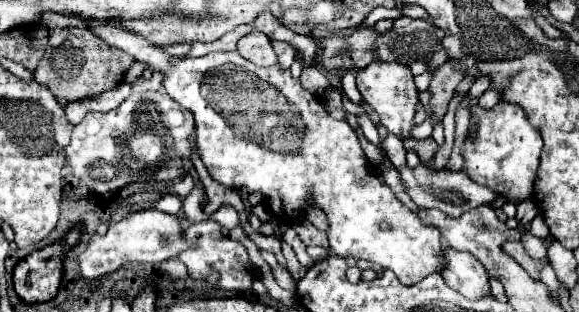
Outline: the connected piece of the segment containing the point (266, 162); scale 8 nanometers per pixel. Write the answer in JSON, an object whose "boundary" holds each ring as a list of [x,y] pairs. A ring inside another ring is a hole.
{"boundary":[[[95,23],[95,33],[103,41],[109,41],[109,45],[123,49],[137,61],[143,61],[151,69],[159,69],[165,73],[163,91],[179,101],[179,105],[191,109],[191,113],[195,115],[197,149],[201,161],[217,183],[233,189],[247,187],[249,193],[261,191],[271,213],[285,223],[303,217],[305,197],[309,191],[313,191],[315,203],[329,217],[327,235],[331,249],[337,251],[339,257],[365,259],[381,265],[383,269],[391,269],[405,285],[419,283],[427,275],[439,273],[443,269],[441,251],[445,249],[445,245],[441,243],[441,237],[435,233],[435,229],[423,225],[411,209],[395,199],[395,195],[385,185],[383,175],[365,161],[359,139],[349,123],[331,119],[323,107],[323,99],[303,89],[299,79],[293,79],[289,73],[281,73],[277,65],[257,67],[251,61],[243,59],[237,51],[217,51],[197,59],[169,57],[161,47],[151,45],[141,37],[131,37],[131,33],[115,33],[115,29],[103,29],[99,23]],[[381,221],[389,221],[391,231],[381,231]]]}

